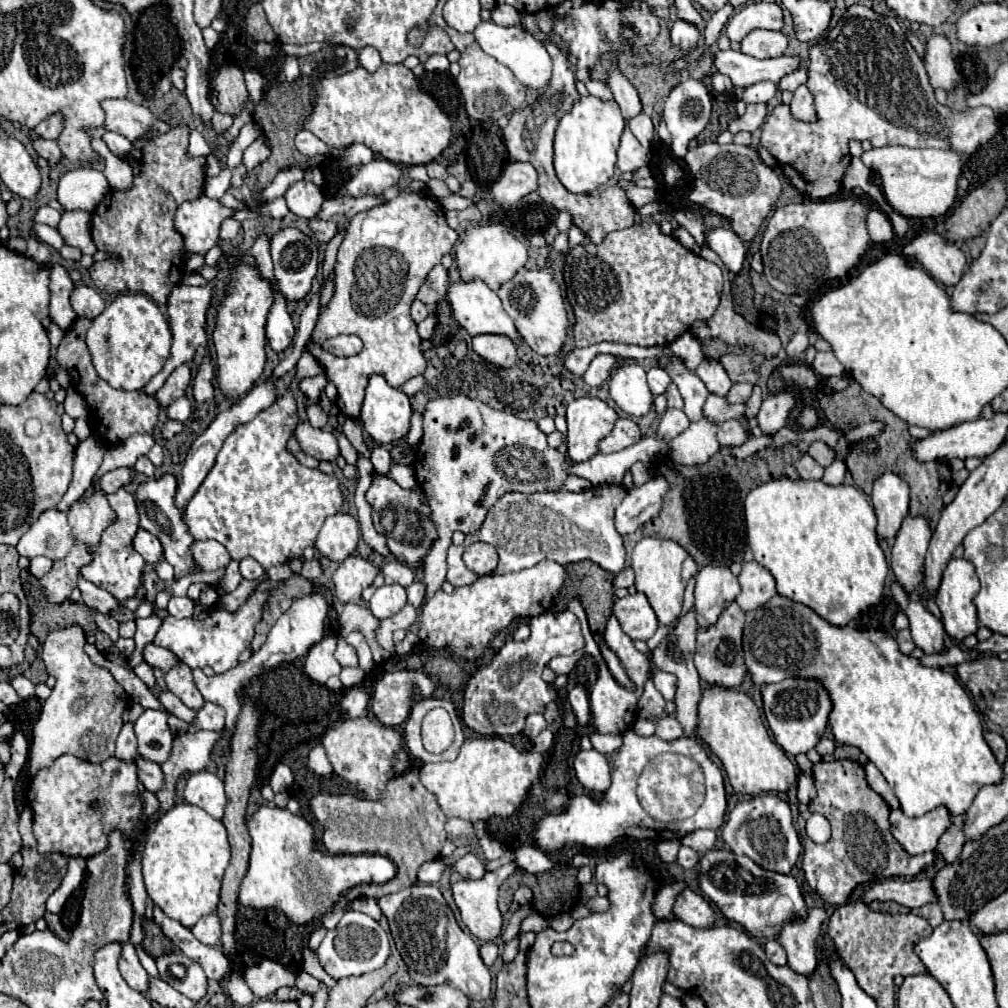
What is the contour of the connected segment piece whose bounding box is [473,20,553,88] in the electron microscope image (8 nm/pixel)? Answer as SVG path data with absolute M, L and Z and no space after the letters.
M493 20L481 22L475 28L475 42L481 46L481 50L489 56L493 56L497 62L505 64L527 88L543 88L551 80L553 62L547 50L539 40L535 40L529 32L525 32L521 26L499 26Z

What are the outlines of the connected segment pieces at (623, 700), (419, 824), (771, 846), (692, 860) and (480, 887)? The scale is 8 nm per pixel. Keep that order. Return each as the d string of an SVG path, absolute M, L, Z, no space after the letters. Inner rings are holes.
M573 600L569 604L569 610L573 610L573 614L579 618L581 622L581 630L584 636L585 645L581 650L577 650L575 654L571 656L557 656L549 662L549 668L555 672L555 674L565 674L569 676L573 670L577 670L577 684L583 686L589 694L589 704L591 704L591 724L595 726L597 732L601 734L623 734L627 732L633 722L635 722L635 710L637 710L637 698L639 698L639 692L633 692L633 690L627 690L623 688L609 672L603 656L597 642L594 640L590 631L586 613L581 604L577 600Z
M409 772L399 778L391 778L385 786L383 798L357 798L349 794L333 796L333 794L317 794L311 798L311 812L315 814L317 822L323 826L323 846L329 854L381 854L395 862L397 874L385 884L359 884L351 888L343 900L353 902L361 896L379 898L381 894L397 892L405 886L417 882L415 872L417 868L427 862L435 860L441 854L441 846L447 840L447 832L443 828L445 814L437 806L433 794L425 790L419 782L419 774ZM399 844L401 844L401 858L399 858Z
M759 794L749 800L739 802L731 812L727 822L721 828L721 838L729 850L735 854L745 854L755 860L759 866L777 872L791 872L791 866L799 860L801 840L793 828L793 816L789 804L777 794Z
M681 846L679 848L679 854L677 854L677 864L683 866L683 868L693 868L697 864L697 858L699 854L687 846Z
M513 861L499 867L499 870L493 870L493 872L485 872L483 878L479 880L457 880L453 884L453 898L455 898L455 904L461 912L461 920L463 924L469 928L469 932L473 936L477 936L479 940L487 942L487 940L495 940L499 934L501 934L501 912L497 908L497 890L499 890L501 884L510 875L517 870L517 862Z

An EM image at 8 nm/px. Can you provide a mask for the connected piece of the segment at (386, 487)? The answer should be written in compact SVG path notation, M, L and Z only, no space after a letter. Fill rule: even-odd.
M379 474L373 476L373 484L369 486L365 498L373 508L375 528L383 532L383 536L389 538L387 546L391 554L395 554L399 560L405 560L407 564L419 566L433 538L437 538L437 532L433 530L429 506L421 504L421 498L415 490L403 490L395 480L391 480L389 476L379 476ZM381 518L383 518L383 526L381 526Z

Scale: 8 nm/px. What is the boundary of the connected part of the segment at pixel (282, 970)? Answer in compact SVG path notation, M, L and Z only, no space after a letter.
M263 960L261 964L247 966L243 976L257 1000L273 994L281 986L293 986L295 980L295 974L291 970L273 960Z

